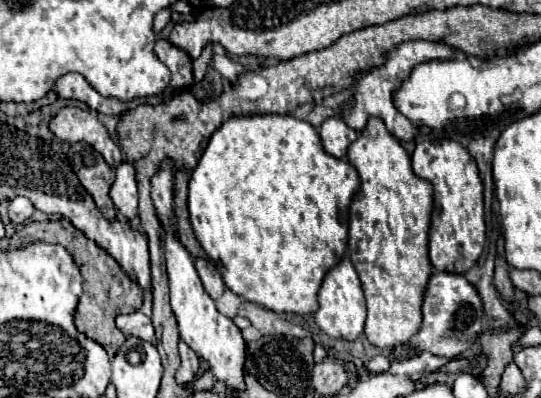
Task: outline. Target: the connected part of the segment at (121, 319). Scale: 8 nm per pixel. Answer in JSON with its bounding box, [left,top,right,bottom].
[116,312,156,344]

